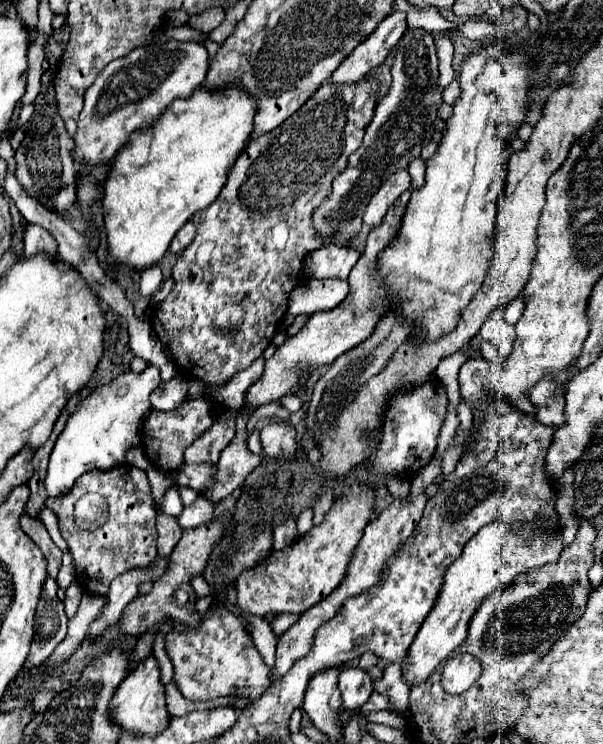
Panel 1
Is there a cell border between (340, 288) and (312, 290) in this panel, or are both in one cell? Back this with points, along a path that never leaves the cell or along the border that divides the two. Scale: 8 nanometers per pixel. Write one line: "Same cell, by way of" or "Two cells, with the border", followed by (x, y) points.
Same cell, by way of (337, 293)

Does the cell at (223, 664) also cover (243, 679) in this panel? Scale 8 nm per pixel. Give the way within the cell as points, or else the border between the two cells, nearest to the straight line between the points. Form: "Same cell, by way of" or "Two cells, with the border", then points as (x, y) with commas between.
Same cell, by way of (235, 668)

